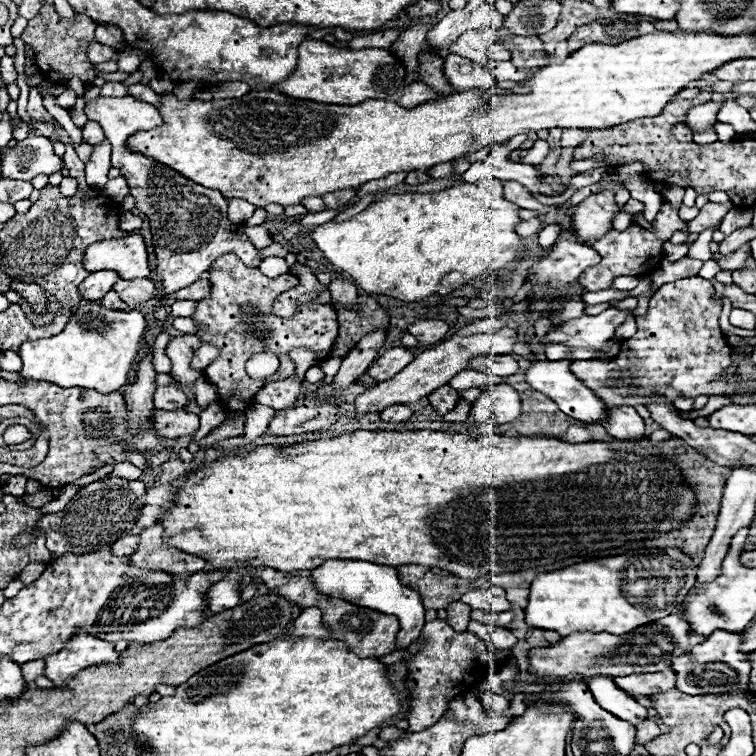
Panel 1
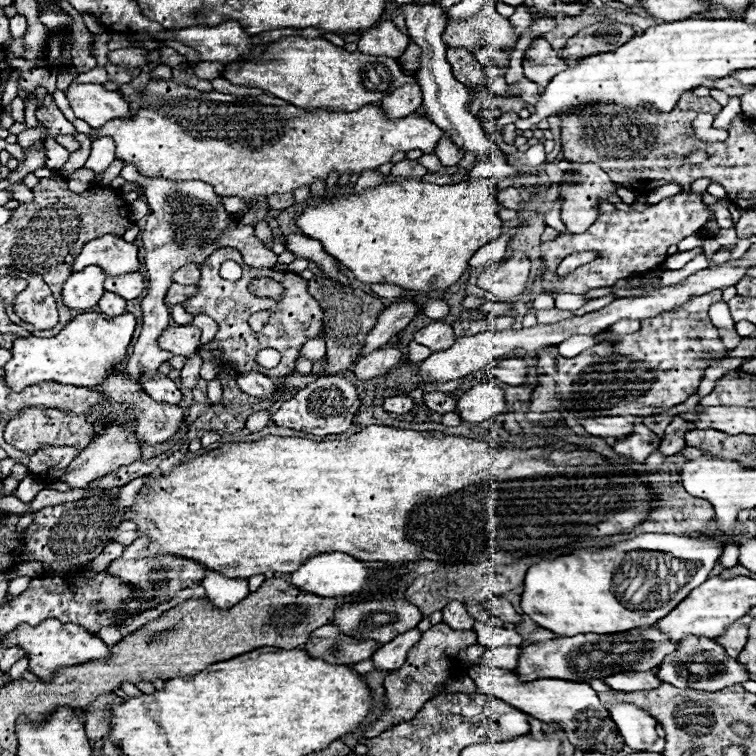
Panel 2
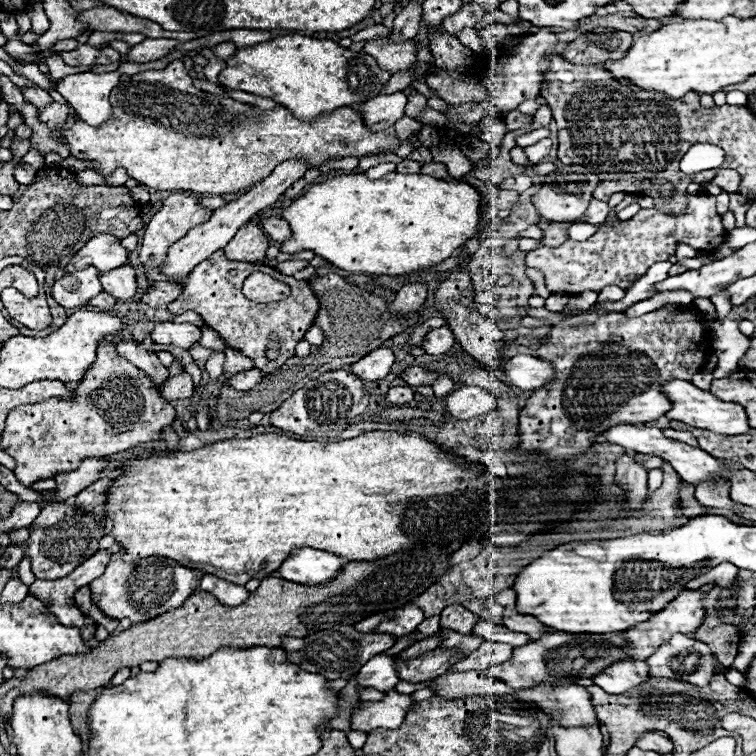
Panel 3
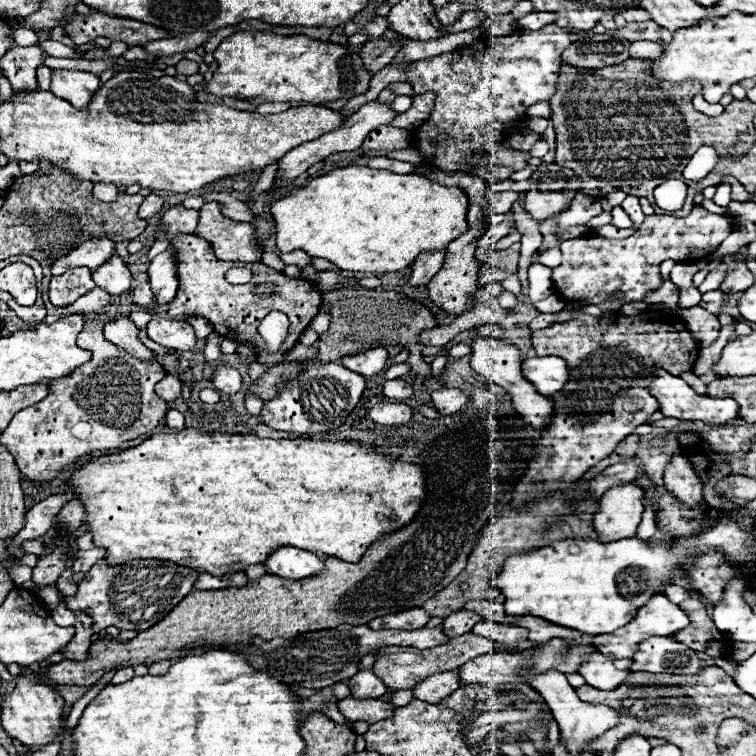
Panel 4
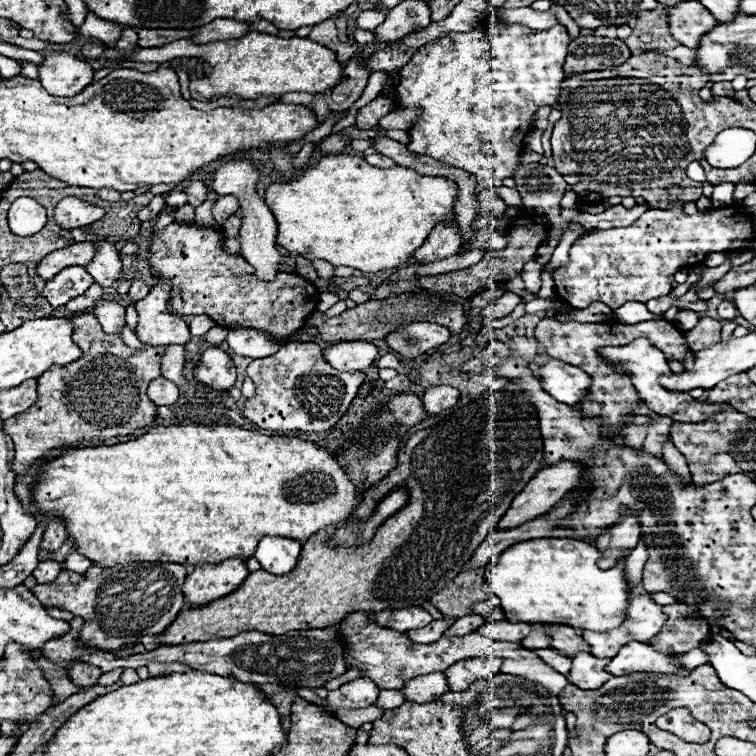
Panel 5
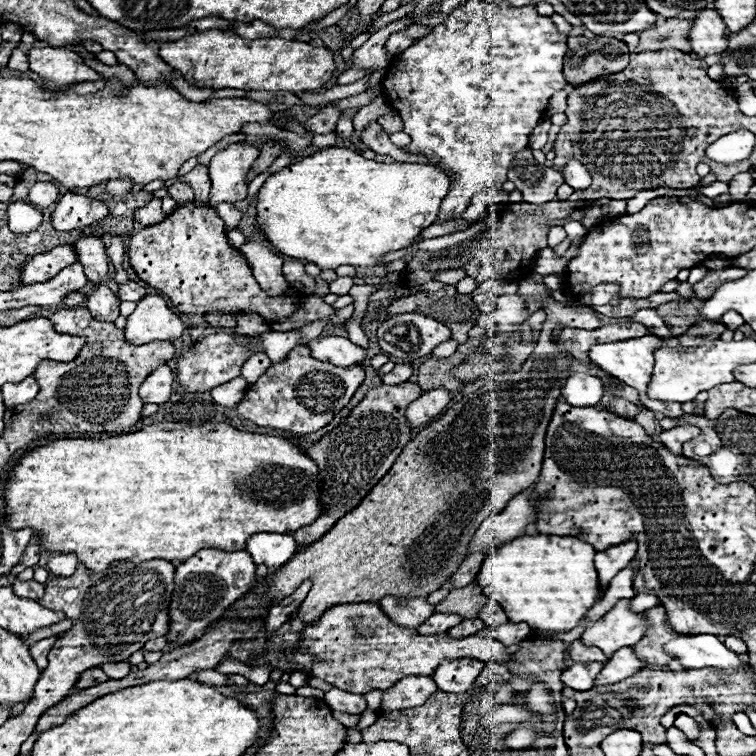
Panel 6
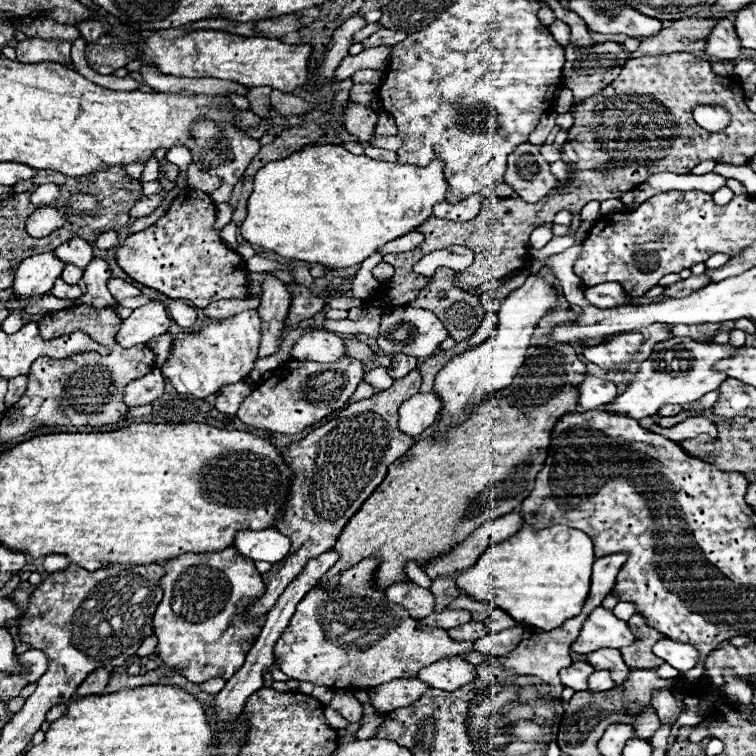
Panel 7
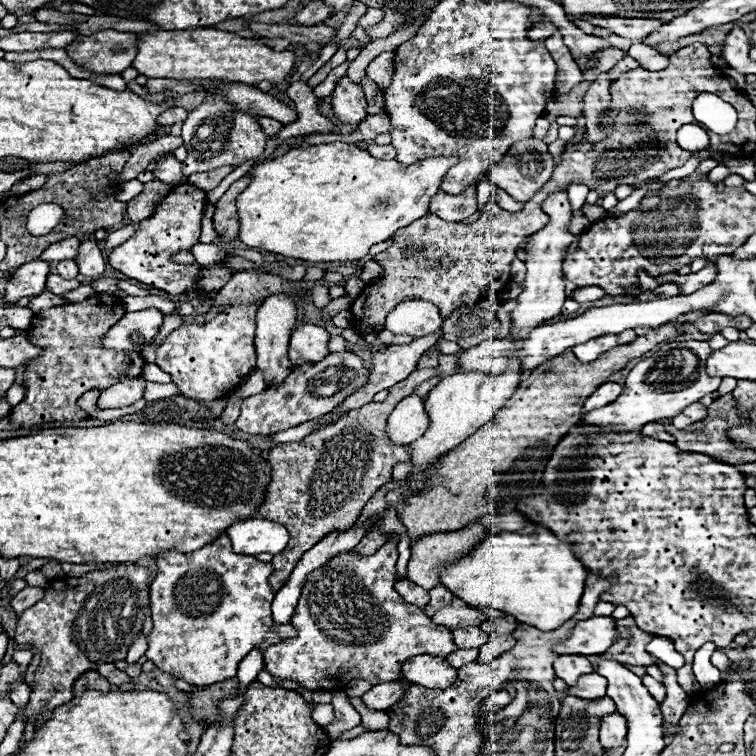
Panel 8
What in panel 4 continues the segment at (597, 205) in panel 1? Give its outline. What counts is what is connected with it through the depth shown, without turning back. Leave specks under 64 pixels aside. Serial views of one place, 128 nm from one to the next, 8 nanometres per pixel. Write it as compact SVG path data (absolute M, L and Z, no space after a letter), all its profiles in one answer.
M530 190L526 192L526 210L534 216L534 220L552 218L570 208L570 202L574 200L576 192L578 190L568 190L568 192Z

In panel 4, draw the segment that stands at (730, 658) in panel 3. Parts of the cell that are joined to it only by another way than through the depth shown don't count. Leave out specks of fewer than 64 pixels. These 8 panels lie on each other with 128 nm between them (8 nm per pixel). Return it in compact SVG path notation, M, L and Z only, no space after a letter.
M700 598L684 600L680 604L680 608L686 610L692 624L688 628L676 632L674 634L676 640L680 640L682 644L688 644L688 648L692 648L692 650L706 652L712 658L724 658L724 656L730 654L732 640L714 626L714 622L710 620L710 616L706 612L706 606Z

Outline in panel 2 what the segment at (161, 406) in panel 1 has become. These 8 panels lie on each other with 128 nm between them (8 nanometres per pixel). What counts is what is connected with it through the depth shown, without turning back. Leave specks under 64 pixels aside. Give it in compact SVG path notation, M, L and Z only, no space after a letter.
M156 374L152 380L144 380L144 390L156 402L178 404L182 400L182 392L178 390L178 386L170 378L166 378L162 374Z

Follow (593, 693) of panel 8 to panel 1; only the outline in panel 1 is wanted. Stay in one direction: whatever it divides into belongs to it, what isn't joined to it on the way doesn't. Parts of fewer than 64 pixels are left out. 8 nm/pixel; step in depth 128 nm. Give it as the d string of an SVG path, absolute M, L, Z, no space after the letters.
M716 630L716 632L722 632L722 636L712 636L712 640L706 638L702 644L694 646L688 656L672 660L672 668L678 676L676 688L680 692L686 692L686 694L724 694L724 692L732 692L732 690L748 690L746 678L748 678L752 666L748 664L748 652L738 650L738 646L744 640L744 634L742 632L724 632L724 630Z

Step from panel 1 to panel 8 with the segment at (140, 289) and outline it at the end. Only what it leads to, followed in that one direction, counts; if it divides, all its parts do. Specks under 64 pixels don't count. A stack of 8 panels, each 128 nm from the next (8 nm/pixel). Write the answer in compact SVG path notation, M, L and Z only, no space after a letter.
M68 236L66 240L56 242L50 248L46 248L44 254L40 256L40 260L46 260L50 264L56 264L60 260L76 260L78 248L80 248L80 240L74 236Z

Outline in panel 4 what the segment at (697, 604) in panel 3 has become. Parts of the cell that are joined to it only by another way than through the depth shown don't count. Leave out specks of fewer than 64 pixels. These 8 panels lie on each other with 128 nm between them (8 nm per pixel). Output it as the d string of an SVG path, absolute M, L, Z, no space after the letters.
M656 594L650 598L650 602L646 606L642 606L638 610L638 614L624 628L618 628L612 634L594 636L594 646L604 656L630 658L636 654L636 644L640 644L640 640L646 640L648 636L672 636L672 632L680 632L680 628L686 628L688 624L690 624L688 614L678 604L670 602L664 594Z

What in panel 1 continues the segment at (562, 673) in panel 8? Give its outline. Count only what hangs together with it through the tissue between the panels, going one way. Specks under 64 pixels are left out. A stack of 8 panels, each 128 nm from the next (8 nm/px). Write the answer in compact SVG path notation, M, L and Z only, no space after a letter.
M666 668L662 672L648 672L648 674L630 674L630 676L616 676L614 682L638 696L652 696L656 692L668 692L676 688L676 672L672 668Z

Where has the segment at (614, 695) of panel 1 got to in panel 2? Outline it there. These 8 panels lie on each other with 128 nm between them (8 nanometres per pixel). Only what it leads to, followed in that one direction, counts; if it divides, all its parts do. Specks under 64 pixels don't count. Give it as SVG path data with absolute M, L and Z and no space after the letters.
M624 702L610 704L608 708L626 746L632 750L646 750L656 740L656 720L646 710Z

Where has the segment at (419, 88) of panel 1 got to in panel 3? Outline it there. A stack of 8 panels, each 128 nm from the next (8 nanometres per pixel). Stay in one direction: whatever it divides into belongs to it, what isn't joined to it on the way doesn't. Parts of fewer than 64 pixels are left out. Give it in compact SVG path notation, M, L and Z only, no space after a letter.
M400 90L394 94L384 94L362 102L360 114L364 116L364 122L370 126L372 132L388 130L402 116L406 116L406 104L408 104L408 96Z

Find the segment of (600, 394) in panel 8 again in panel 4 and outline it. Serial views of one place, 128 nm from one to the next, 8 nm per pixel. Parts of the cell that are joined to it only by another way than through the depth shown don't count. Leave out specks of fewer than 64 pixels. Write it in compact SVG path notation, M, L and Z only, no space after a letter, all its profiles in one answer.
M558 356L524 358L522 374L542 396L558 394L558 392L562 392L564 384L568 384L566 362Z

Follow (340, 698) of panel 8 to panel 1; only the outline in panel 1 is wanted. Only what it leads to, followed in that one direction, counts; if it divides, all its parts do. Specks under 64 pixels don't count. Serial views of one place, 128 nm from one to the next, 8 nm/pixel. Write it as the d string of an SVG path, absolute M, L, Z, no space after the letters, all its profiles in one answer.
M328 560L322 566L314 568L310 572L310 578L314 580L316 588L322 594L336 596L356 606L364 606L376 612L396 616L400 620L400 634L396 638L396 650L406 650L422 632L426 608L422 606L420 594L408 588L406 584L402 584L398 578L398 570L392 566L382 566L382 564L366 562L366 560Z

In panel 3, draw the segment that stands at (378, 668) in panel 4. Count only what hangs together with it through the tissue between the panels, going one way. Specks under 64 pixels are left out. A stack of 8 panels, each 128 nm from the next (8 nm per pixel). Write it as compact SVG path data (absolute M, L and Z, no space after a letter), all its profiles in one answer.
M436 648L434 652L422 654L420 658L412 658L408 662L404 662L398 656L398 676L400 680L412 682L412 684L432 680L436 676L442 676L450 668L450 664L458 662L460 658L464 656L456 656L452 650L446 650L446 648Z

